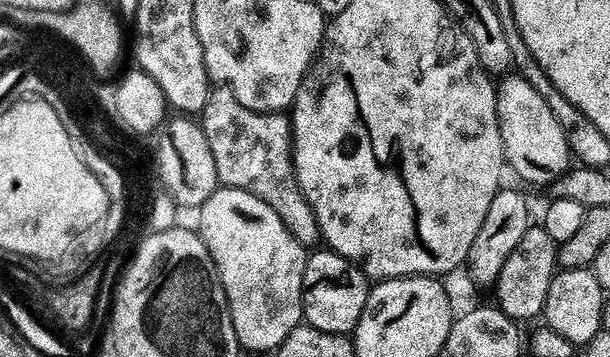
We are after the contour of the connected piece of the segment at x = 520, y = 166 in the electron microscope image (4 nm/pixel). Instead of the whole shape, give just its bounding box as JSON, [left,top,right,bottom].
[497,74,571,184]

